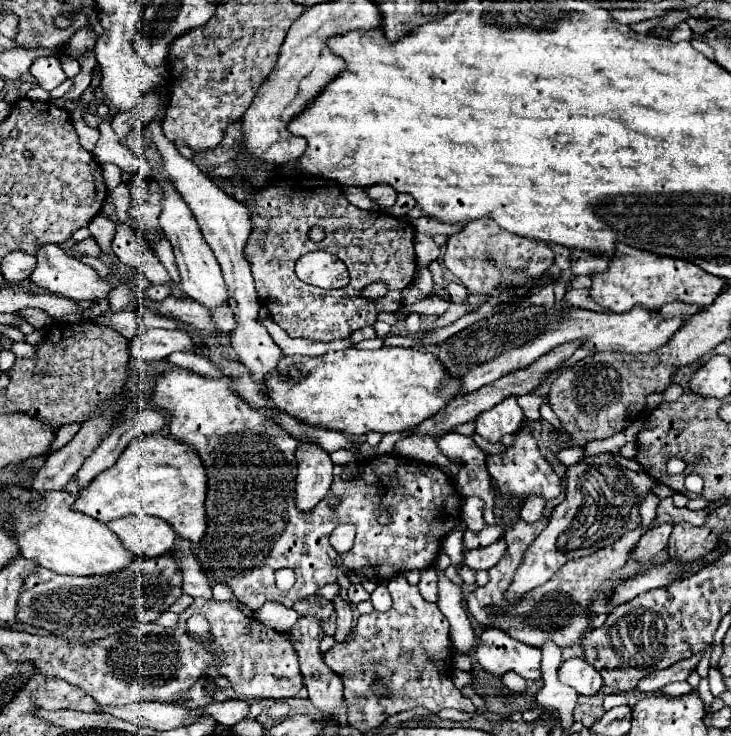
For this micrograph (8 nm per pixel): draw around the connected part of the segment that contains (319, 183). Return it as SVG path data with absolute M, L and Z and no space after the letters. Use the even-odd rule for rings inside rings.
M291 170L287 178L279 178L269 182L267 186L255 188L255 186L245 186L245 188L229 188L227 192L233 196L237 202L243 202L251 212L251 222L253 230L251 236L245 244L245 256L251 264L253 280L257 286L257 294L261 298L261 304L269 310L271 320L277 322L291 338L309 338L309 340L319 340L319 342L329 342L329 340L345 340L349 338L355 330L361 330L377 320L377 314L387 310L387 312L397 312L401 304L401 292L413 284L413 276L417 270L417 260L415 260L415 250L413 250L413 226L407 220L399 220L391 214L385 212L371 212L371 210L359 210L357 206L349 204L341 186L337 182L319 178L319 176L309 176L305 172L295 172ZM311 226L323 226L325 228L325 240L313 242L307 238L307 232ZM313 250L325 250L341 258L345 262L351 282L349 286L341 290L323 290L309 286L295 276L295 262ZM373 282L383 282L387 284L387 296L379 300L365 300L359 296L369 284Z

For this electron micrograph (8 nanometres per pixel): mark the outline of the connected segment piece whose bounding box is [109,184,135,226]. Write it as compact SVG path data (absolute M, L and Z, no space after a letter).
M119 184L115 190L109 192L109 198L115 202L115 214L119 222L125 222L129 226L135 226L135 220L129 216L131 206L131 188L127 184Z

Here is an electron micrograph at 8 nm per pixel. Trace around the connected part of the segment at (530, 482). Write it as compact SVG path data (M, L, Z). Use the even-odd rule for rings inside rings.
M525 422L515 432L513 444L509 448L505 448L501 454L487 458L487 468L489 468L491 478L501 488L501 494L511 492L511 494L515 494L517 500L525 500L531 494L537 494L537 496L543 496L545 500L551 500L561 494L561 478L557 478L551 464L541 456L539 448L535 444L535 438L531 436L531 428Z

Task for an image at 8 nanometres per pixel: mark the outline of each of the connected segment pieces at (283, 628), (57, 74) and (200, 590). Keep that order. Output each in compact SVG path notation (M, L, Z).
M267 602L261 610L255 612L255 616L263 624L269 624L269 626L277 628L279 632L287 632L299 620L299 614L293 608L285 608L277 602Z
M47 56L47 58L37 58L33 60L29 74L37 80L37 84L43 90L53 90L57 88L63 80L67 80L65 72L59 66L59 60L55 56Z
M179 540L177 552L179 552L179 556L183 556L183 558L179 558L183 562L181 568L185 570L183 572L183 592L189 594L189 596L195 596L195 598L213 600L213 592L211 592L209 580L205 578L201 566L197 564L197 558L191 552L191 542Z

